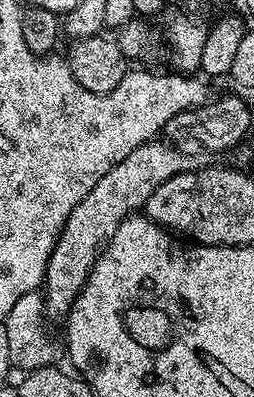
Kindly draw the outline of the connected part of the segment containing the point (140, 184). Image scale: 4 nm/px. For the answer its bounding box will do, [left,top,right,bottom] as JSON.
[43,140,210,320]

